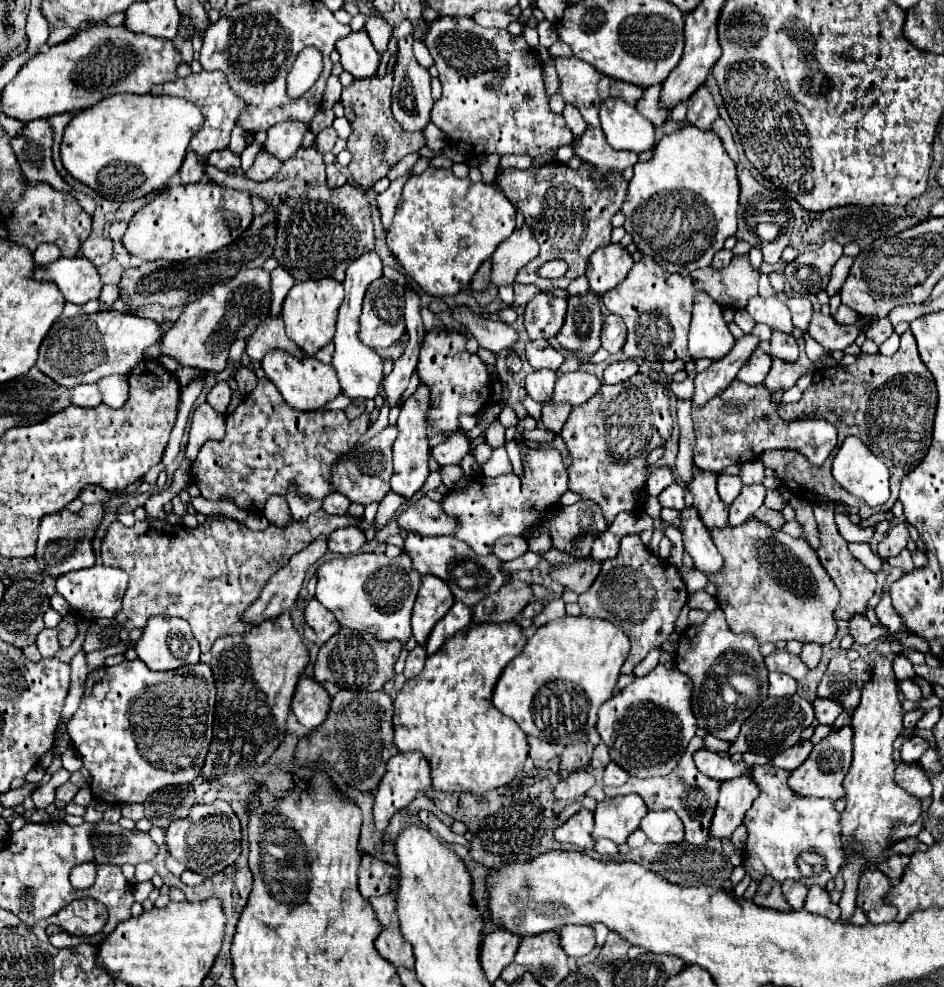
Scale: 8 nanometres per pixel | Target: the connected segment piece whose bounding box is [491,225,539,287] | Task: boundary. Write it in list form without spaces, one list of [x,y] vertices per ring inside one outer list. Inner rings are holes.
[[[523,225],[509,239],[505,239],[491,255],[493,261],[491,283],[495,287],[513,285],[521,267],[525,267],[531,259],[535,259],[537,253],[539,253],[539,245],[531,235],[531,229]]]

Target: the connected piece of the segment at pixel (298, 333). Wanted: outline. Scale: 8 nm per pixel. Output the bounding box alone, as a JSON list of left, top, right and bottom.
[281,277,343,355]

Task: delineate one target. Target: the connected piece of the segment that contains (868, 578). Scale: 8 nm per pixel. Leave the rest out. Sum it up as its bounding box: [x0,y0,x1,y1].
[813,502,877,621]

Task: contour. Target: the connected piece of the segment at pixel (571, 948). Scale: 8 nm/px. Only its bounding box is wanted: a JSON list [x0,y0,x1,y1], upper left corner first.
[561,925,595,957]

